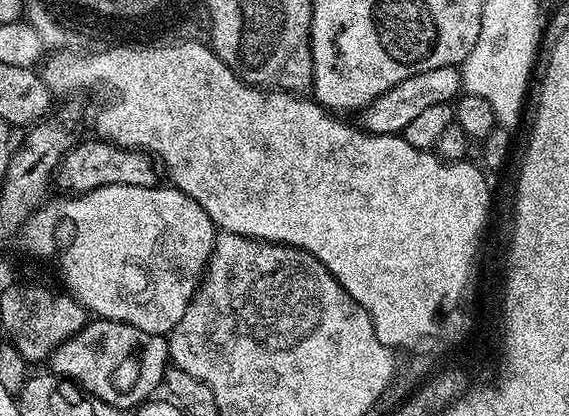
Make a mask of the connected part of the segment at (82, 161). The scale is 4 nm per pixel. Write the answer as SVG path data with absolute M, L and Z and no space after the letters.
M107 140L96 142L77 141L68 155L60 162L60 168L54 175L54 182L61 186L61 191L73 194L88 194L94 188L102 188L106 184L130 184L131 186L155 186L158 166L149 155L142 150L128 150L124 146L115 146Z

